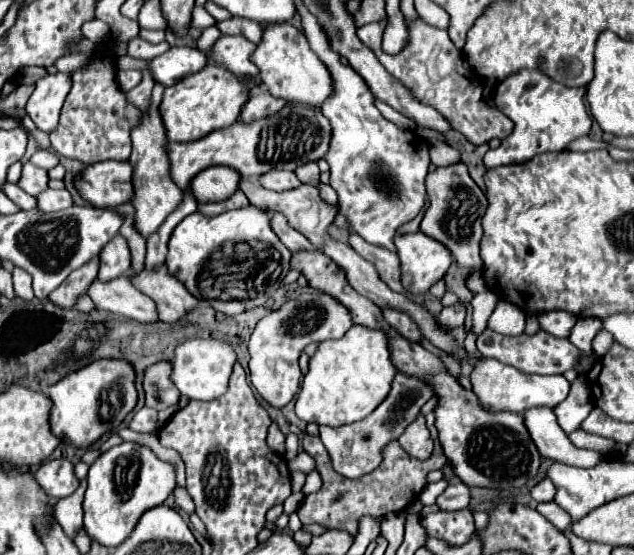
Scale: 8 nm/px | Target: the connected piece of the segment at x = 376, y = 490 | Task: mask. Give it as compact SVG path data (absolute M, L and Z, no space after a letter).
M428 413L426 415L426 425L428 425L428 429L432 433L432 439L436 443L436 453L432 453L428 459L420 461L420 459L410 457L408 453L402 453L402 447L398 445L398 441L392 441L386 447L386 453L382 455L384 457L382 465L378 469L374 469L370 475L360 477L360 479L348 479L348 477L338 475L330 465L330 457L326 457L326 449L324 449L320 437L306 435L302 445L304 445L304 451L316 461L316 469L322 477L322 487L320 487L318 493L312 493L312 495L304 497L300 509L296 511L302 525L318 523L328 531L330 529L342 529L342 531L350 533L352 537L356 537L360 517L364 517L364 515L384 517L388 513L404 511L410 503L414 503L418 499L420 491L426 485L426 475L434 469L442 469L444 463L446 463L446 455L442 453L442 445L438 441L438 431L434 427L434 421L436 421L434 413Z

